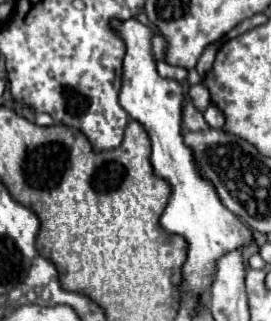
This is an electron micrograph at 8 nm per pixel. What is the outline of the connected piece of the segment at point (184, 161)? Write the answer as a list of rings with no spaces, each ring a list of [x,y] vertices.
[[[136,18],[112,20],[112,30],[126,44],[126,54],[122,62],[122,88],[120,88],[120,106],[138,120],[152,140],[152,166],[156,176],[164,178],[172,186],[172,196],[160,218],[160,224],[170,234],[180,234],[188,240],[188,260],[184,264],[184,294],[200,298],[210,290],[214,280],[214,260],[222,254],[242,248],[252,240],[250,230],[232,214],[218,198],[214,186],[200,176],[200,170],[194,164],[192,150],[184,144],[180,134],[182,120],[182,100],[184,88],[180,82],[170,78],[160,78],[156,72],[156,62],[152,56],[152,30],[138,22]]]

